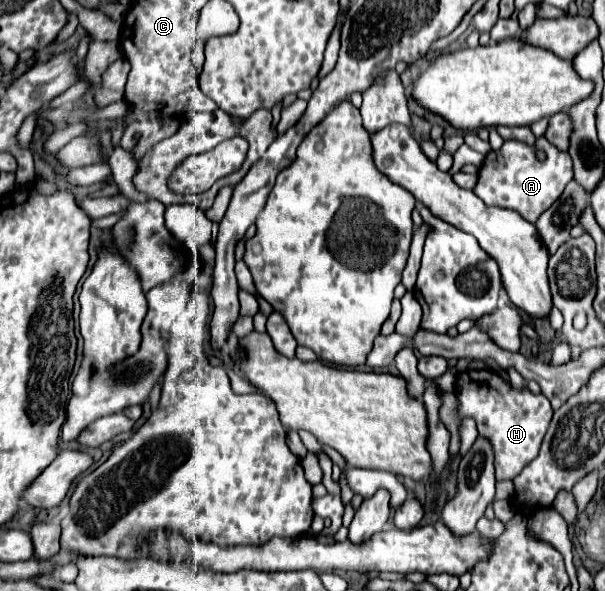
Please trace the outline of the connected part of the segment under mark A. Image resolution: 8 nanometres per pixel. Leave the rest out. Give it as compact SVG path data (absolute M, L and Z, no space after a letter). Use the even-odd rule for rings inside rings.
M537 138L535 146L523 144L519 140L507 140L499 150L491 150L479 168L479 180L473 192L487 204L519 212L527 222L537 222L537 218L551 208L551 204L563 194L565 186L573 180L571 158L561 152L545 138ZM537 150L545 152L545 160L537 158Z

